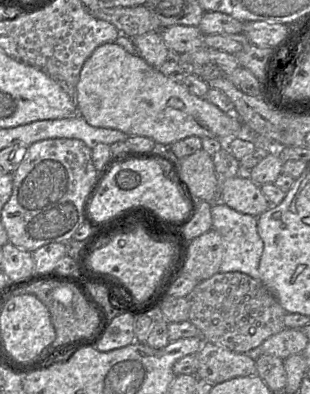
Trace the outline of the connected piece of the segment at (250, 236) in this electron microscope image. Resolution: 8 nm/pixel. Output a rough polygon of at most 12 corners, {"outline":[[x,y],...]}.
{"outline":[[220,201],[212,204],[212,228],[224,257],[219,272],[260,279],[263,241],[257,217]]}

